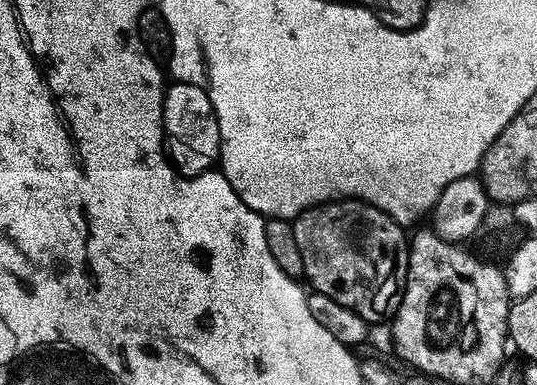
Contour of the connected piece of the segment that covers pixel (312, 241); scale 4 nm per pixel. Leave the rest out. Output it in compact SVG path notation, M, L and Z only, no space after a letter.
M345 199L328 201L324 205L315 205L302 211L292 221L294 243L298 243L298 251L302 251L302 267L307 284L315 292L330 295L334 303L342 303L342 307L350 307L362 320L375 323L387 322L396 316L402 303L404 281L408 277L409 234L399 220L382 211L378 207L368 205L364 201Z

